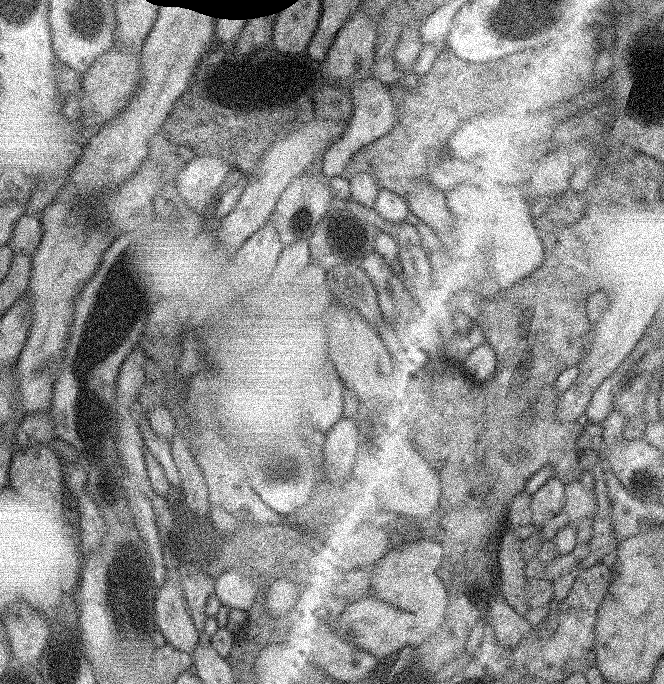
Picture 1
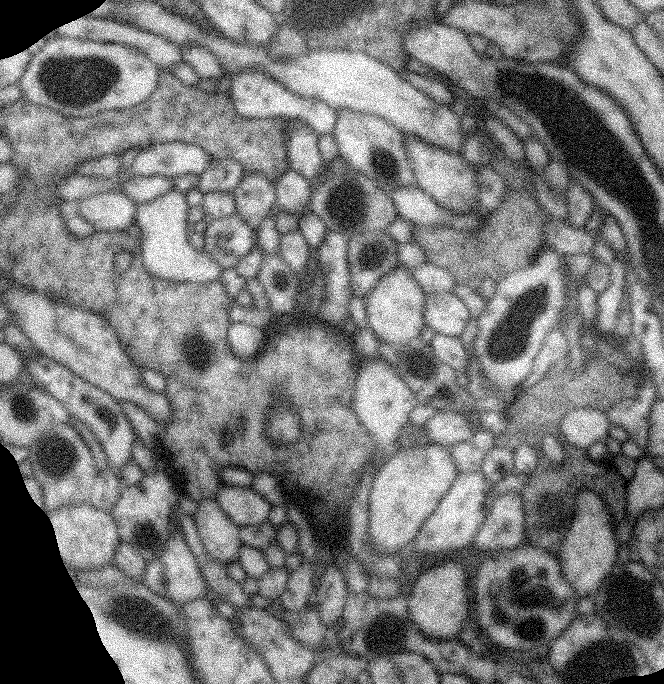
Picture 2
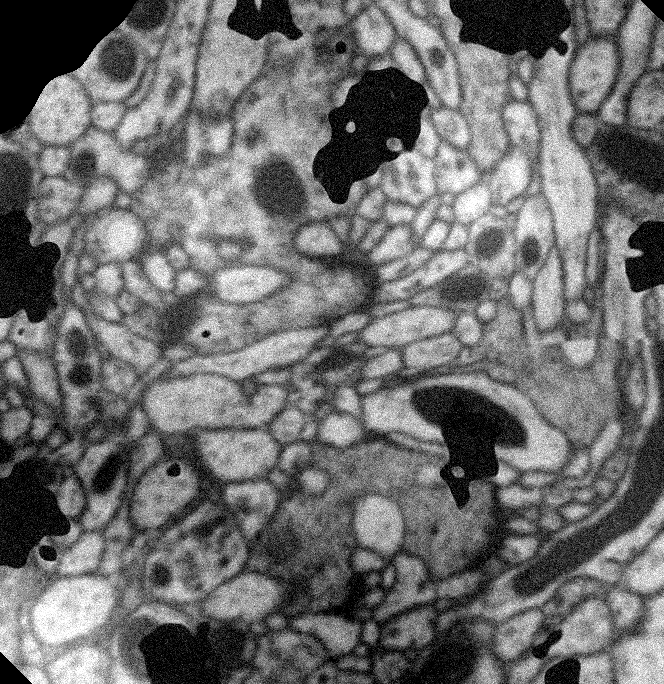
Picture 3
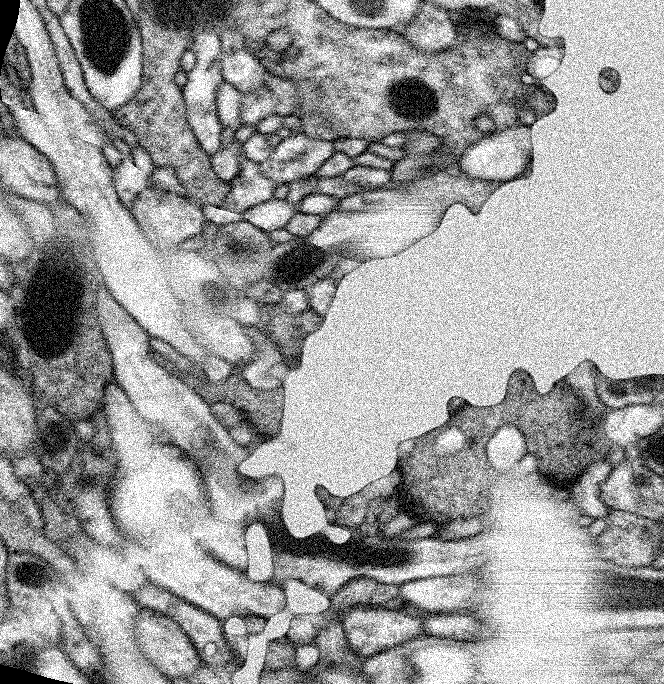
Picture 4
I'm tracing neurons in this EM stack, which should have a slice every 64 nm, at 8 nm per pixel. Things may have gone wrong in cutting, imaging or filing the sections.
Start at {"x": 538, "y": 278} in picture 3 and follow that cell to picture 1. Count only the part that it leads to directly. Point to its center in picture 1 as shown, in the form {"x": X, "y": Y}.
{"x": 254, "y": 263}

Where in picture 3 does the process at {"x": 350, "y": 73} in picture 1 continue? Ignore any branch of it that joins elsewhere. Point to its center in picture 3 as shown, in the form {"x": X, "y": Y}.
{"x": 594, "y": 72}

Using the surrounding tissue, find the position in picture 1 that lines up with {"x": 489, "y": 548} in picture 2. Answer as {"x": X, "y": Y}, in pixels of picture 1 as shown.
{"x": 364, "y": 671}

